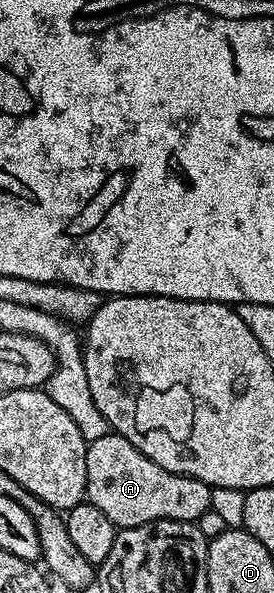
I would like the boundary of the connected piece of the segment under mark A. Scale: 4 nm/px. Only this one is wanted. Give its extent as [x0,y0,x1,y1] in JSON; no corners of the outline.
[85,434,211,529]

